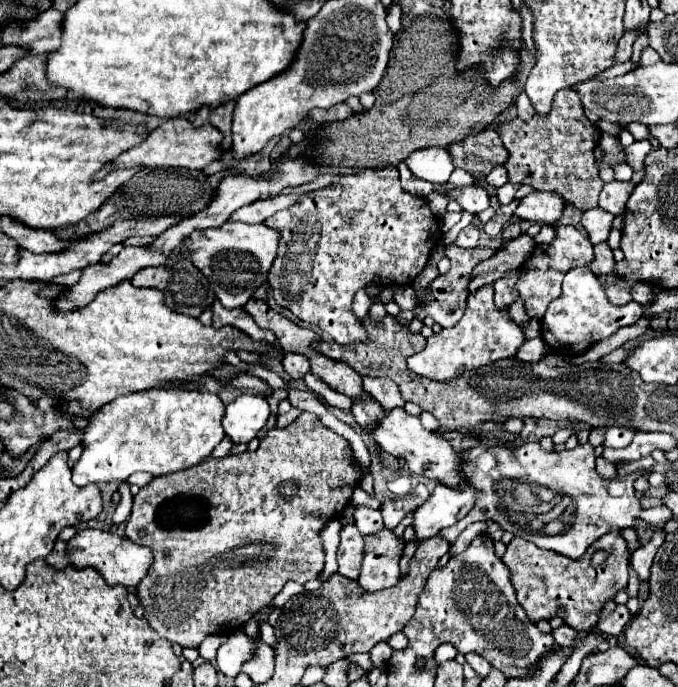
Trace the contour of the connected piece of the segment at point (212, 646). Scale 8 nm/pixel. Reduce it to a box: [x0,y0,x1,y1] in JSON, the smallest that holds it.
[198,635,226,661]

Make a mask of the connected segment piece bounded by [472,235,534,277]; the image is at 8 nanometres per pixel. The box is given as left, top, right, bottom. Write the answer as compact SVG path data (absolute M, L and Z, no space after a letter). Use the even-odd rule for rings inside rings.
M520 235L514 241L508 241L504 247L500 247L490 259L478 263L472 271L472 277L488 271L508 271L510 267L520 267L526 261L526 255L530 255L534 247L534 241L530 235Z

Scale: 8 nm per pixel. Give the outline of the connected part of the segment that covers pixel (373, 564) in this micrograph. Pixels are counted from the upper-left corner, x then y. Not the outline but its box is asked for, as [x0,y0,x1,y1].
[360,527,404,591]

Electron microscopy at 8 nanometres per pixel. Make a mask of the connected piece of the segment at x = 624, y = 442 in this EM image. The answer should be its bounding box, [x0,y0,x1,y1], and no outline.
[604,427,638,447]

